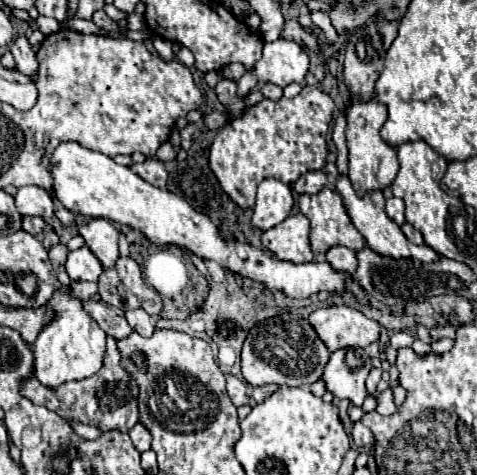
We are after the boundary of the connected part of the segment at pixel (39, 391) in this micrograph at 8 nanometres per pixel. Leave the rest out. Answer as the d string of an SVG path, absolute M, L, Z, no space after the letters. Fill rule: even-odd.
M108 336L104 364L94 376L86 380L78 380L78 382L64 382L58 388L48 388L48 386L42 386L36 374L32 372L28 378L20 380L20 392L34 404L46 406L48 410L60 414L62 418L72 418L82 424L98 426L102 432L108 432L108 430L128 432L140 420L140 412L138 412L140 390L138 390L136 380L122 368L120 352L112 336Z

